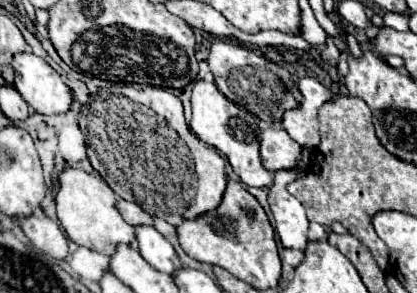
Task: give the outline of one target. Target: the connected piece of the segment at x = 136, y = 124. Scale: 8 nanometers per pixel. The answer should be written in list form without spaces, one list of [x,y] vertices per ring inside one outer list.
[[[111,83],[99,93],[91,95],[83,109],[85,125],[81,127],[87,139],[87,157],[93,169],[107,181],[107,185],[125,201],[137,203],[153,217],[179,215],[195,219],[213,211],[225,193],[225,159],[219,151],[193,135],[185,117],[179,97],[163,87],[137,85],[137,83]]]

